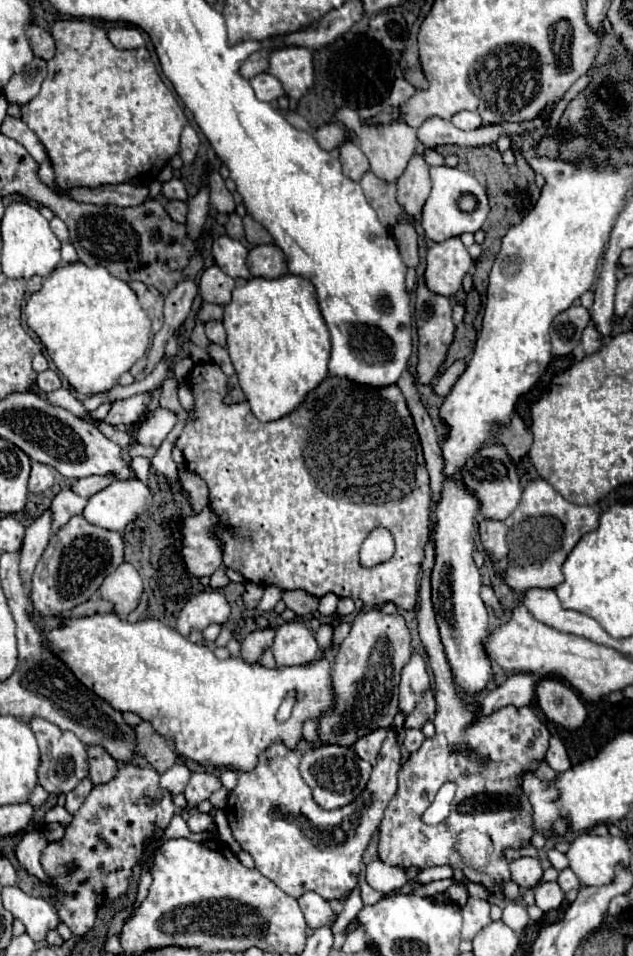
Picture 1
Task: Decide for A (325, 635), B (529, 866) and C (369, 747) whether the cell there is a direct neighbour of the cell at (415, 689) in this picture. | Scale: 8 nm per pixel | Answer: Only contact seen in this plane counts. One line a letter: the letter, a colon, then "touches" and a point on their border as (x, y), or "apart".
A: apart
B: apart
C: apart

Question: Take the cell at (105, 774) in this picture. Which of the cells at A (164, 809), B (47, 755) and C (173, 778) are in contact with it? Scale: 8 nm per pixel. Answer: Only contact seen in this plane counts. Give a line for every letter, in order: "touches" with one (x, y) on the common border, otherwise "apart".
A: touches (110, 779)
B: touches (87, 761)
C: apart

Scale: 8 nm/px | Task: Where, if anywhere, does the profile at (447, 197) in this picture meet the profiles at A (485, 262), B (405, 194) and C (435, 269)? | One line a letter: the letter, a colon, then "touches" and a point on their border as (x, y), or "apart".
A: touches (466, 170)
B: touches (429, 192)
C: touches (446, 239)

